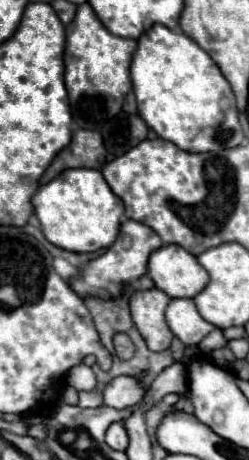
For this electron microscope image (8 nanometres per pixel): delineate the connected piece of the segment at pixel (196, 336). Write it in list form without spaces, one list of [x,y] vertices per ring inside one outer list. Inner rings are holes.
[[[170,299],[166,323],[184,345],[198,345],[216,327],[202,319],[192,299]]]

